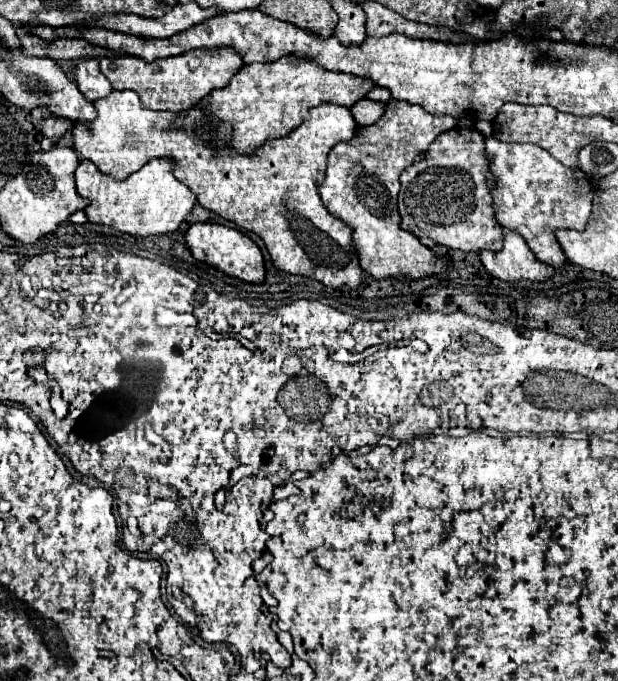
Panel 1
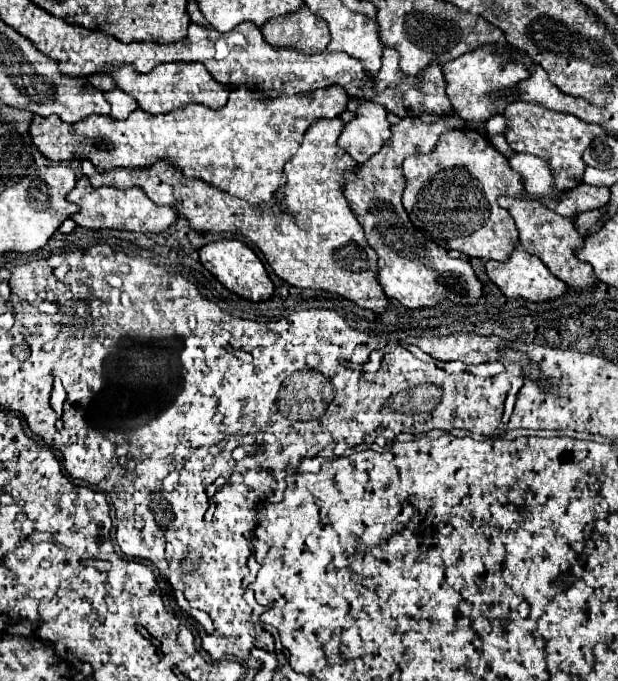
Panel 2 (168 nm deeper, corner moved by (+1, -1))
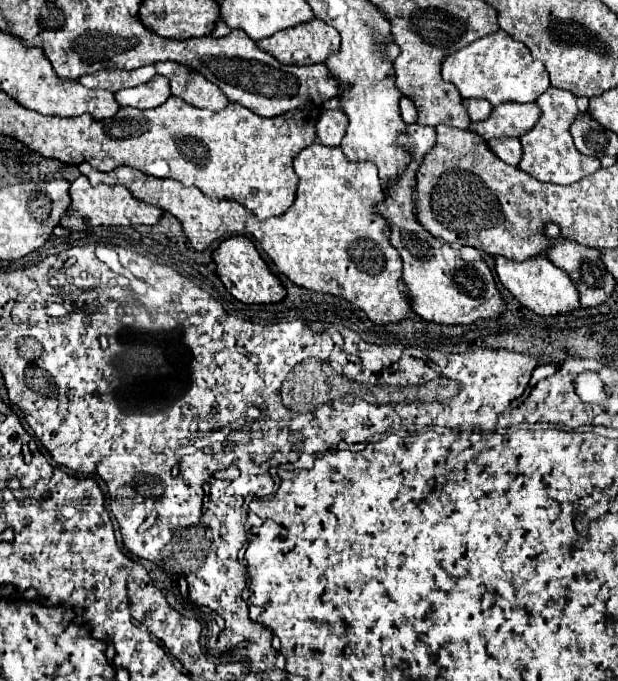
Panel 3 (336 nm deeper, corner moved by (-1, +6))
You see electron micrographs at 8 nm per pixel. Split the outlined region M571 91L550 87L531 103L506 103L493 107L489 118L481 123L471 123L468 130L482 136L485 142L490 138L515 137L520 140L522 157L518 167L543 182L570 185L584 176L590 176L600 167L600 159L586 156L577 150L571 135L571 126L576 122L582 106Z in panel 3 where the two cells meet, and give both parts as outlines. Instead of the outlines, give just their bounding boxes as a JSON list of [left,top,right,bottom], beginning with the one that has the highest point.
[[518,87,600,185],[468,102,540,142]]

